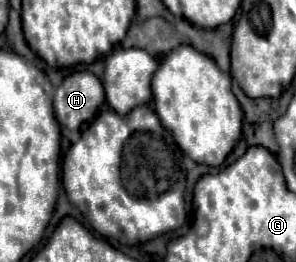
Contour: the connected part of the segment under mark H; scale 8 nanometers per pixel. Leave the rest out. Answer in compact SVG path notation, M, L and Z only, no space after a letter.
M76 71L68 75L54 93L56 119L68 129L78 129L90 117L94 119L102 103L102 83L88 71Z

